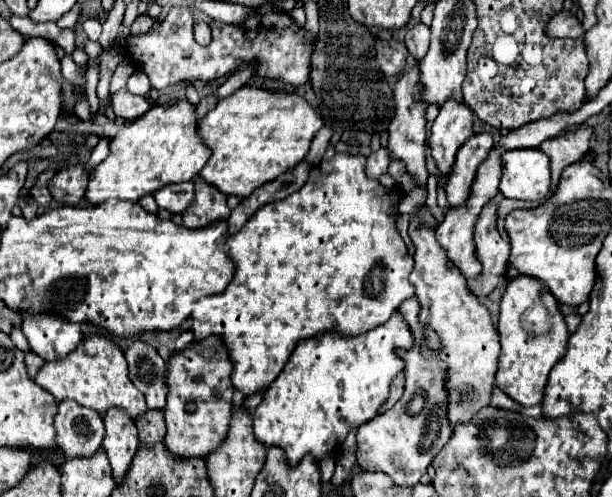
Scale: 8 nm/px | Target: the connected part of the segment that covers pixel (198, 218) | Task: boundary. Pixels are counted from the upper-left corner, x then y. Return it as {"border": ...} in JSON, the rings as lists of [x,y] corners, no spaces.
{"border":[[[195,177],[195,201],[191,209],[183,213],[183,225],[187,229],[201,229],[215,221],[227,219],[229,213],[231,209],[227,207],[227,197]]]}

